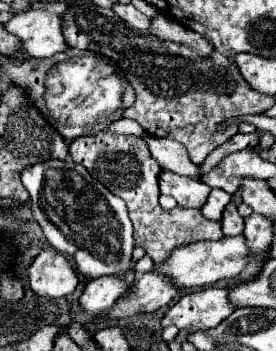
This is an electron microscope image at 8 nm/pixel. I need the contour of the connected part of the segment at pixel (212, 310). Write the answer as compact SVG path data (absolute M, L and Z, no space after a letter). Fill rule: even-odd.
M205 287L195 293L183 295L161 319L163 327L175 325L181 331L197 333L215 329L223 319L227 319L235 307L229 303L229 293L225 287Z

